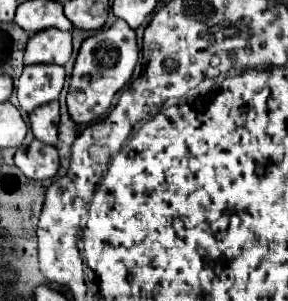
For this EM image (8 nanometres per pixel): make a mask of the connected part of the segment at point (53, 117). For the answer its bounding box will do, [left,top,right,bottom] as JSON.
[29,102,59,144]

